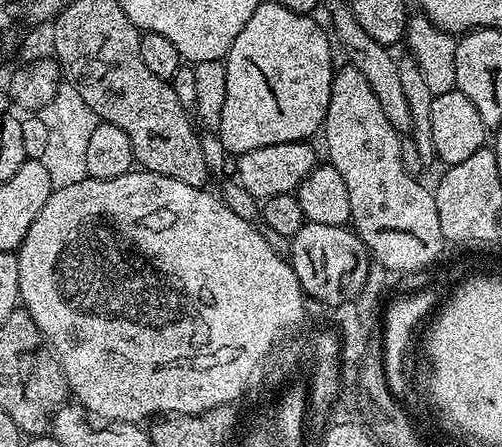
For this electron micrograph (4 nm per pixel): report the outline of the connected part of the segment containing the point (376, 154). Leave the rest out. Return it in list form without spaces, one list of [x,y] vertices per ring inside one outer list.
[[[342,64],[334,72],[331,100],[328,101],[321,133],[322,136],[325,135],[328,162],[339,170],[339,175],[346,182],[353,229],[365,243],[370,256],[390,272],[417,271],[429,264],[432,266],[445,246],[433,191],[419,183],[407,171],[401,151],[400,132],[397,132],[384,116],[383,107],[372,92],[371,85],[367,84],[363,73],[349,64]]]

